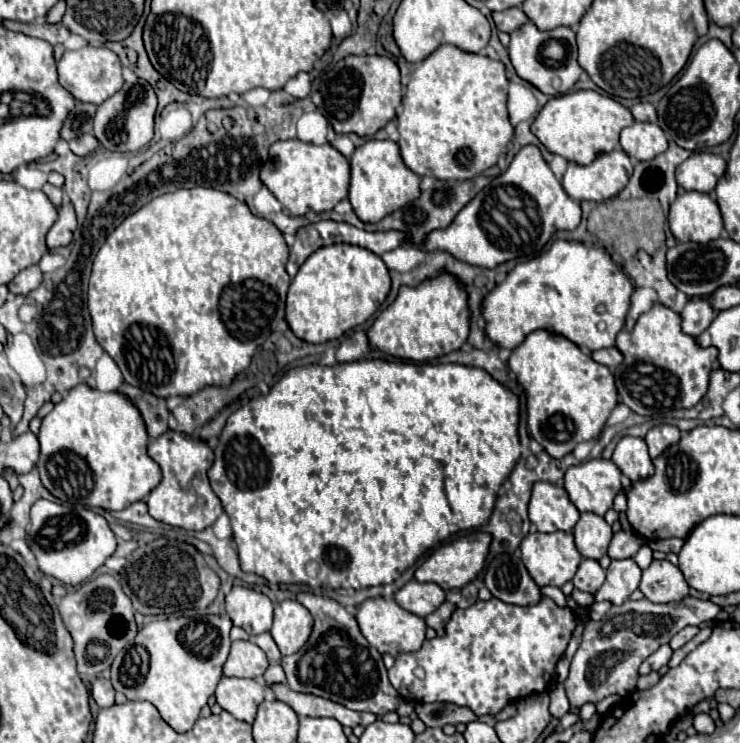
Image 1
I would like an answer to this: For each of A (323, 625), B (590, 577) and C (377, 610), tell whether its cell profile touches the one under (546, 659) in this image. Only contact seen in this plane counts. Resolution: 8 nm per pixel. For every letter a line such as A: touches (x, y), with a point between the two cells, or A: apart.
A: touches (393, 686)
B: apart
C: touches (413, 650)

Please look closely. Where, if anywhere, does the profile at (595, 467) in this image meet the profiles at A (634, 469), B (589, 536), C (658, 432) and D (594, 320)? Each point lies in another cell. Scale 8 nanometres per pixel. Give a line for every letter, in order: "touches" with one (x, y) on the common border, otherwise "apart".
A: touches (617, 467)
B: touches (591, 512)
C: apart
D: apart

